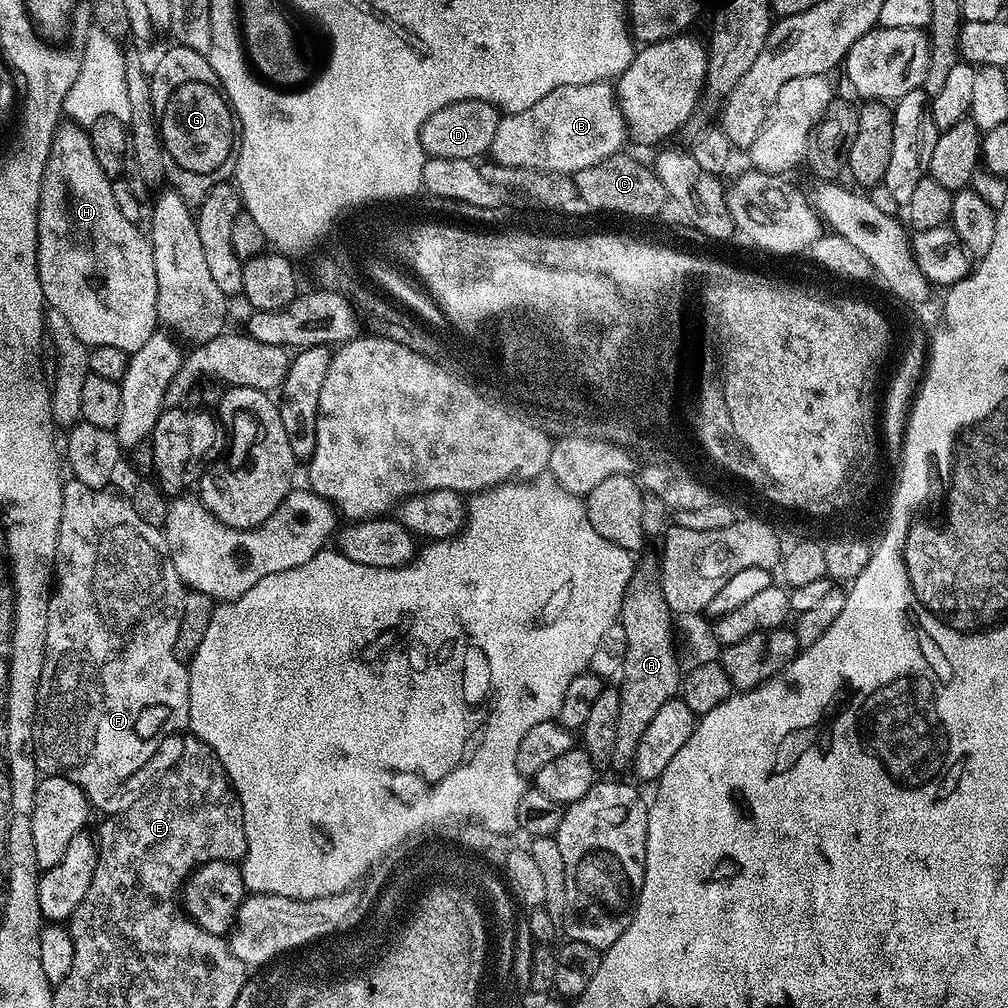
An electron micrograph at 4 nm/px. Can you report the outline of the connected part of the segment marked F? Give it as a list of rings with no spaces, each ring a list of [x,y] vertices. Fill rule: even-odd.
[[[74,478],[69,479],[64,484],[64,493],[62,494],[62,518],[60,519],[60,529],[58,530],[58,546],[56,547],[56,567],[54,569],[54,591],[48,602],[48,621],[46,622],[46,646],[44,647],[44,665],[40,675],[40,688],[36,692],[36,719],[34,721],[34,759],[36,762],[37,773],[44,776],[63,776],[67,775],[70,782],[74,782],[78,787],[84,789],[88,796],[89,805],[93,809],[104,808],[112,800],[112,795],[119,790],[120,784],[124,784],[131,778],[135,772],[140,772],[156,756],[156,751],[160,748],[160,743],[167,738],[171,732],[183,733],[188,728],[188,670],[187,667],[174,654],[174,638],[178,638],[178,622],[184,613],[184,598],[186,595],[186,586],[180,581],[180,575],[174,570],[172,558],[168,555],[168,545],[164,542],[163,531],[157,525],[150,522],[142,522],[138,514],[134,514],[131,503],[120,496],[115,496],[112,490],[102,488],[91,488]]]

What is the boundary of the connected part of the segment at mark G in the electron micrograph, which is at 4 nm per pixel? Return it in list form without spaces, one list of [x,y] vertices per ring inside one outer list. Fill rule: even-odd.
[[[172,46],[156,69],[151,69],[150,76],[153,106],[159,112],[160,138],[167,156],[167,183],[189,205],[199,205],[214,186],[233,179],[240,157],[235,107],[205,53]]]

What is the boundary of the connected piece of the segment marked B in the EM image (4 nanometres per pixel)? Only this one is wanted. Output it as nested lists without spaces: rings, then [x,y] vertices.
[[[604,82],[567,84],[550,90],[546,98],[538,98],[526,110],[501,115],[496,121],[490,156],[508,168],[575,174],[619,153],[623,144],[626,129],[613,89]]]

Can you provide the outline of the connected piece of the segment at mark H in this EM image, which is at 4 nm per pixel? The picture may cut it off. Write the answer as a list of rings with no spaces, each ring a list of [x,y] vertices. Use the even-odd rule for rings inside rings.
[[[75,123],[66,124],[57,127],[52,135],[40,183],[40,209],[36,215],[36,261],[44,302],[70,322],[70,330],[78,334],[83,344],[92,348],[114,346],[131,354],[158,332],[158,278],[152,245],[149,237],[145,233],[143,236],[140,233],[143,231],[118,210],[112,193],[113,181],[98,164],[87,131]]]

